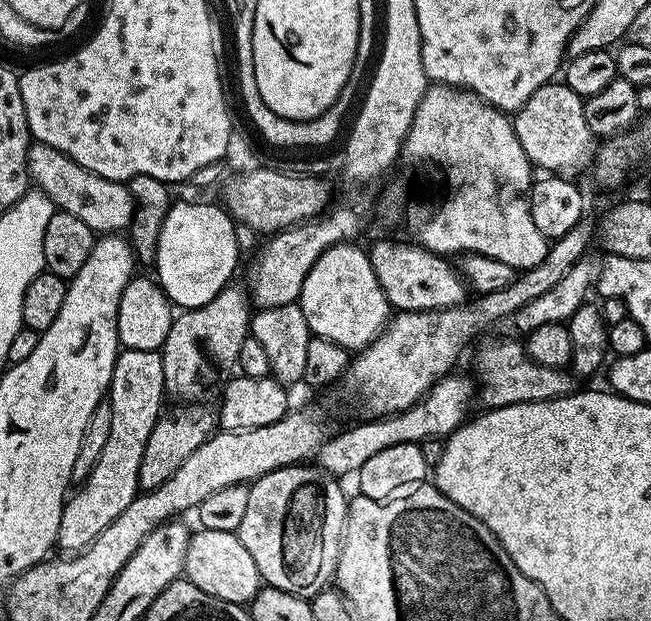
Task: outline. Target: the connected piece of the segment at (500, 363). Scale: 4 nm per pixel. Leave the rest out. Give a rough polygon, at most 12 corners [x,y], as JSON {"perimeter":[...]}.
{"perimeter":[[516,338],[476,352],[485,409],[557,400],[571,371],[538,366]]}

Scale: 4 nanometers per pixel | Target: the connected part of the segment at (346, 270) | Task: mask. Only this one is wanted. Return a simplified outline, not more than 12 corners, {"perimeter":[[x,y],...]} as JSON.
{"perimeter":[[345,242],[310,266],[298,301],[312,335],[349,352],[390,319],[368,253]]}

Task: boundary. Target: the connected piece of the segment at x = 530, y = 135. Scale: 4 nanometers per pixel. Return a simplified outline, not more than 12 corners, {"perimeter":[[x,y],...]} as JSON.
{"perimeter":[[568,84],[534,90],[512,125],[545,173],[587,169],[594,137]]}

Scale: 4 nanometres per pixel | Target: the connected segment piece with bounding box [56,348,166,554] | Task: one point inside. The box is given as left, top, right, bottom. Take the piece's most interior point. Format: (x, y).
(137, 392)

